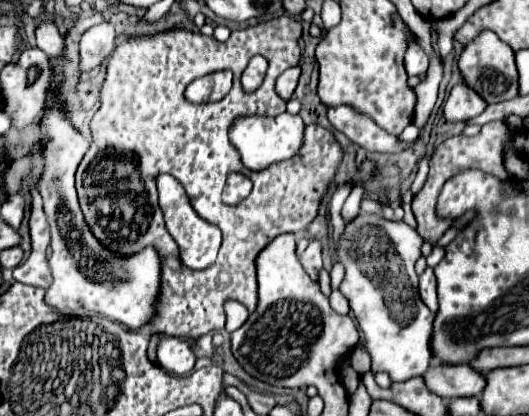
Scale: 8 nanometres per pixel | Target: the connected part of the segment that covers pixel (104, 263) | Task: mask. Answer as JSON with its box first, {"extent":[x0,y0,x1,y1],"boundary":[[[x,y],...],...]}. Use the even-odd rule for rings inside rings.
{"extent":[36,23,160,329],"boundary":[[[54,23],[38,25],[38,29],[36,29],[36,47],[40,47],[40,51],[52,63],[52,85],[50,85],[50,91],[48,91],[48,103],[46,103],[42,119],[40,119],[40,125],[46,127],[46,135],[40,139],[42,159],[44,159],[44,173],[40,175],[40,179],[36,183],[36,187],[38,187],[38,191],[44,199],[44,213],[46,213],[46,219],[48,219],[48,225],[50,225],[50,235],[52,235],[52,241],[50,241],[52,253],[50,253],[50,259],[48,259],[48,265],[50,265],[50,271],[52,271],[52,285],[46,291],[46,303],[56,307],[58,311],[62,311],[62,314],[68,316],[91,318],[95,315],[101,315],[126,325],[128,329],[140,329],[144,323],[148,323],[154,317],[154,305],[156,305],[158,291],[160,291],[160,257],[158,257],[156,249],[152,249],[152,247],[146,247],[144,251],[140,251],[132,257],[116,257],[112,251],[104,249],[98,243],[98,239],[92,235],[90,227],[86,225],[84,215],[82,215],[80,205],[78,205],[78,195],[76,195],[76,187],[74,187],[74,173],[76,173],[76,167],[82,161],[84,153],[88,151],[92,139],[88,135],[80,133],[70,123],[64,99],[56,99],[52,95],[52,91],[58,87],[58,81],[60,81],[60,77],[56,75],[56,67],[66,61],[66,57],[64,57],[66,43],[64,43],[64,37],[58,33]]]}

